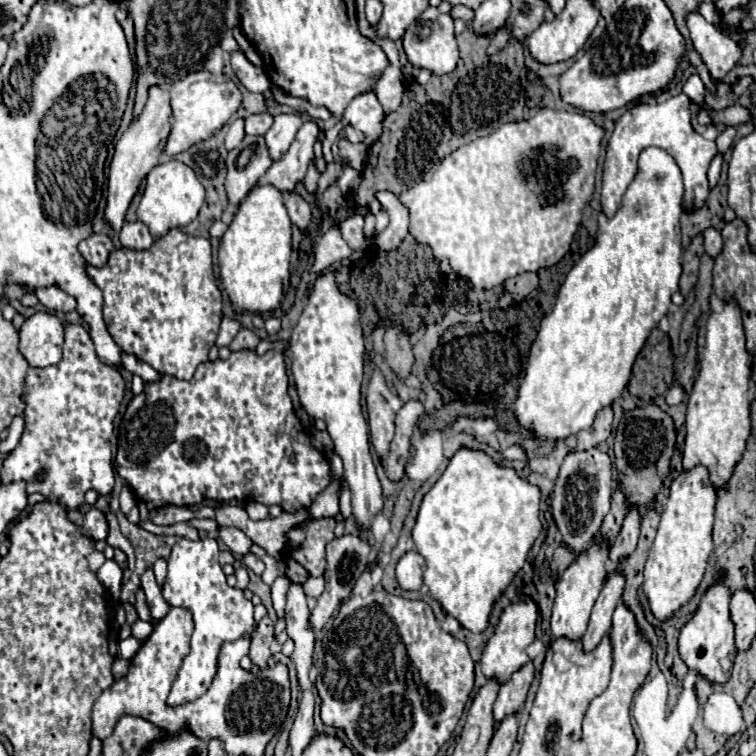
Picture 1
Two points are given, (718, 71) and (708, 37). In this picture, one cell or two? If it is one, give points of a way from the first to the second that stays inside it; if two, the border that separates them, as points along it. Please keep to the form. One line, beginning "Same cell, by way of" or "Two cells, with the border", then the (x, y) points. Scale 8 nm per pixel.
Same cell, by way of (707, 55)

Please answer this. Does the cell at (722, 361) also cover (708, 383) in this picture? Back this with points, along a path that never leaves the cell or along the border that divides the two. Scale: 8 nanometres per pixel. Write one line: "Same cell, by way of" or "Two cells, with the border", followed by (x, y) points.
Same cell, by way of (719, 375)

